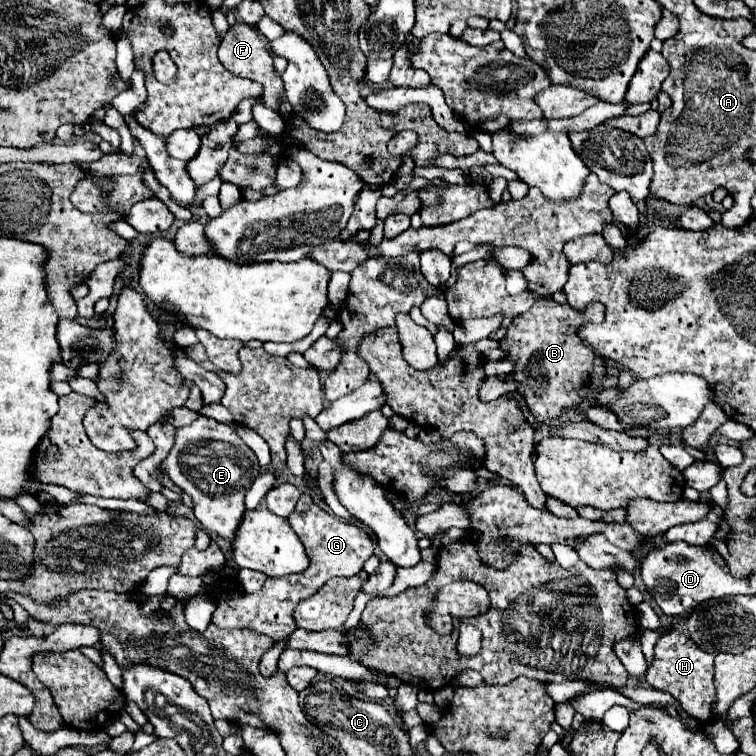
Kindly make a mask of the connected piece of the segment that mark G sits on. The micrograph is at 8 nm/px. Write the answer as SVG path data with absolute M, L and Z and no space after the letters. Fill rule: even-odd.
M309 492L301 494L287 522L299 536L301 544L305 546L305 552L309 556L309 568L305 568L303 576L267 578L263 588L255 594L245 592L241 586L217 586L217 590L213 592L217 604L217 610L213 612L213 622L219 628L249 628L257 634L273 638L275 642L287 638L289 632L297 628L293 612L301 600L313 596L333 576L355 576L357 572L361 572L365 560L373 556L373 542L369 534L363 528L355 526L353 522L335 518L323 508L319 508L311 500Z

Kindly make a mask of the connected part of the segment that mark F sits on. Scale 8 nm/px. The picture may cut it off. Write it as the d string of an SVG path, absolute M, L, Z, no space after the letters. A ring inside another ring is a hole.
M235 24L235 26L231 26L229 32L223 36L223 40L219 44L219 60L233 74L243 74L245 78L251 78L251 80L259 82L265 88L263 104L273 108L273 110L279 108L279 100L277 98L281 94L285 94L283 80L275 74L275 70L273 70L273 56L265 48L265 42L263 42L261 34L253 26L249 26L249 24Z

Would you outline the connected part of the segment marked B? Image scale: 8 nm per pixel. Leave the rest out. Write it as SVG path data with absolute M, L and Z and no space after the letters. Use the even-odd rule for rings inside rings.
M537 298L535 304L521 316L513 318L507 328L501 348L509 350L509 360L515 362L515 372L499 378L513 378L519 382L519 396L527 402L529 412L539 422L557 420L559 410L575 406L587 396L589 390L585 386L599 386L605 378L603 360L575 334L579 324L587 320L599 322L601 318L605 318L605 308L599 302L589 304L585 312L577 312L569 304L561 306L551 298Z

